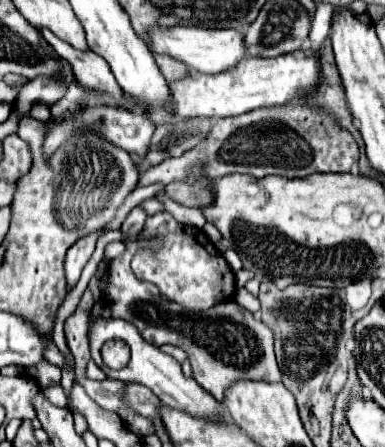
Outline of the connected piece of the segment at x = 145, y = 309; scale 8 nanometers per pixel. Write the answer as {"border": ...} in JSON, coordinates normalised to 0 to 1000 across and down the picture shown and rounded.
{"border":[[[418,532],[387,537],[330,537],[330,559],[294,577],[283,591],[283,644],[278,671],[288,702],[345,720],[361,747],[403,774],[455,770],[475,779],[491,796],[506,850],[564,895],[579,899],[584,872],[621,850],[683,850],[683,855],[730,855],[730,828],[709,787],[709,743],[678,716],[662,716],[647,694],[626,694],[605,671],[579,671],[543,694],[486,694],[460,676],[418,662],[413,644],[392,631],[361,626],[340,604],[340,577],[361,555],[413,559],[423,550]]]}

